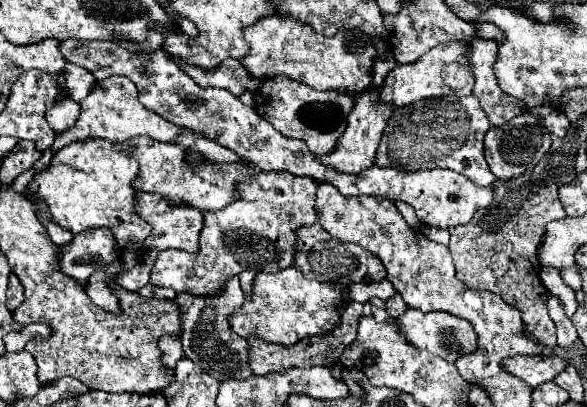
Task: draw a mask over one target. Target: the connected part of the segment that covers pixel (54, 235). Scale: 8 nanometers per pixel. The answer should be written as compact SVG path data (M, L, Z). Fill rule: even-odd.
M34 200L34 202L36 202L36 206L40 208L40 210L36 212L36 214L38 214L38 220L40 220L42 226L46 228L50 240L52 240L54 244L58 244L58 246L68 244L68 242L72 240L72 232L68 232L66 228L60 228L58 224L54 224L54 222L48 218L48 212L44 212L44 204L40 204L40 200Z

